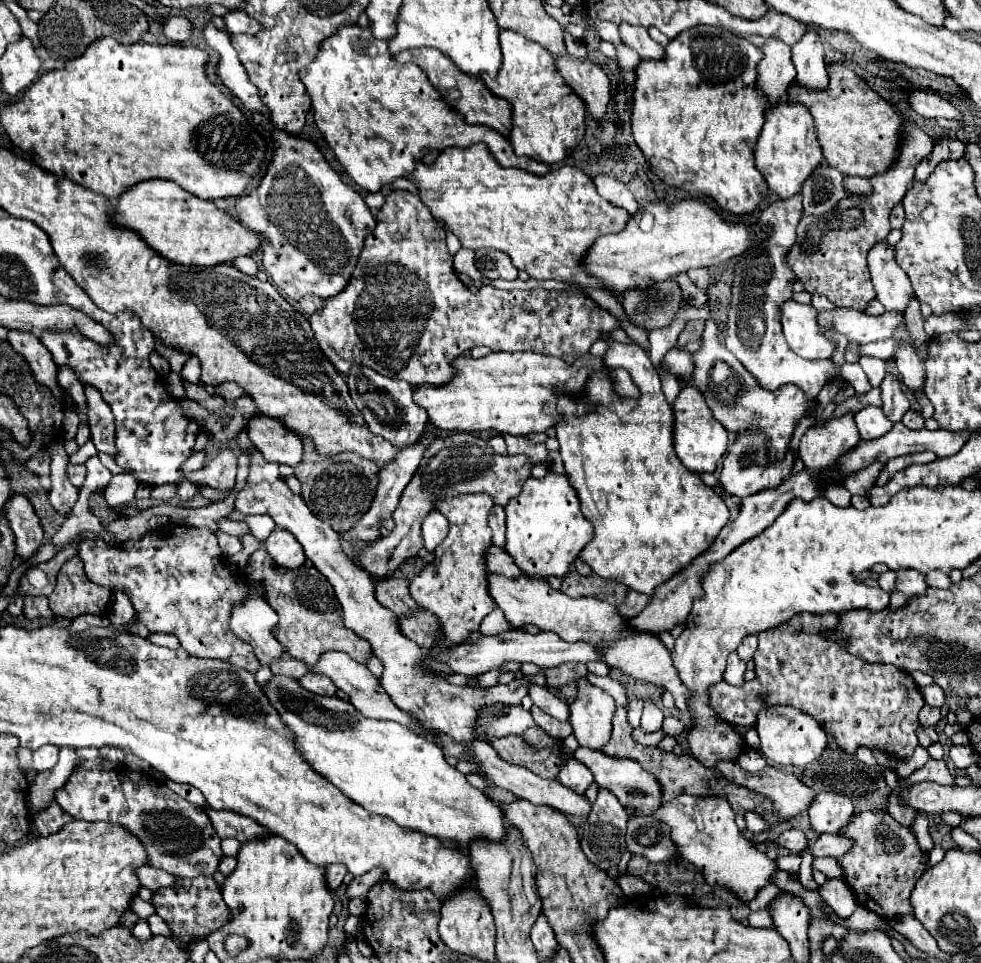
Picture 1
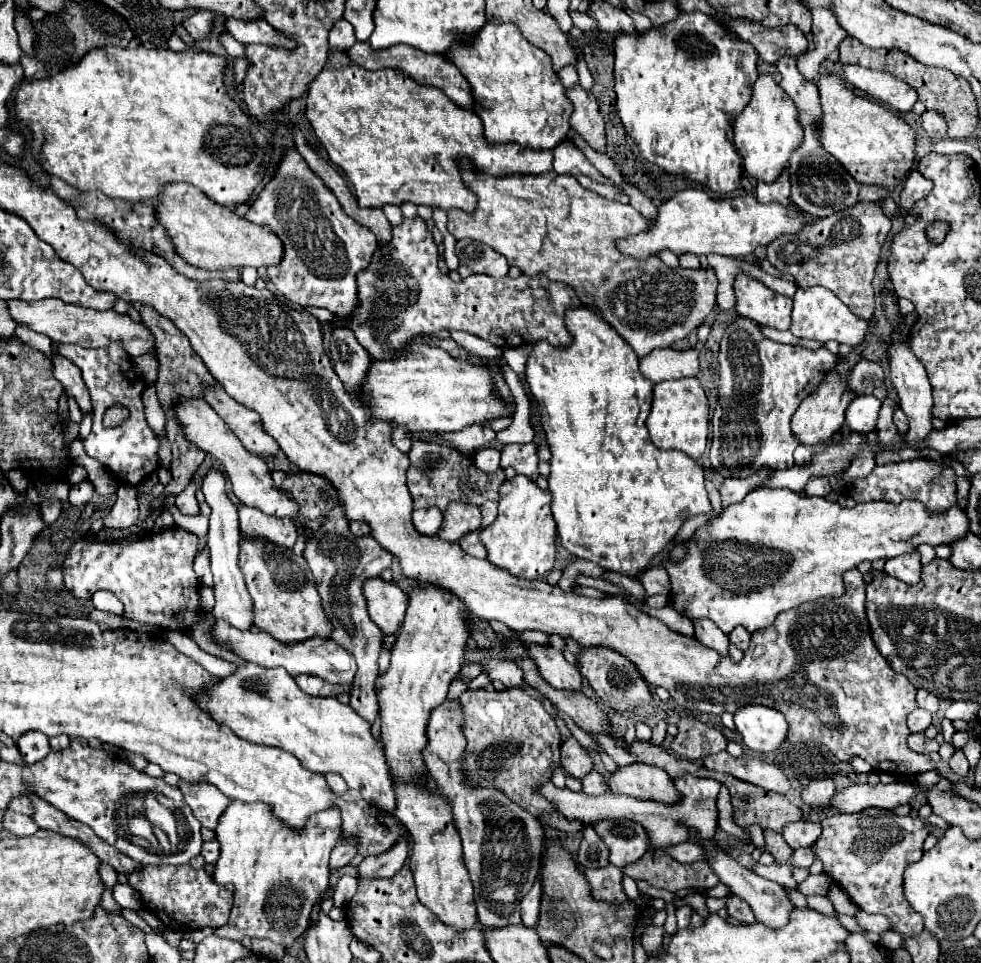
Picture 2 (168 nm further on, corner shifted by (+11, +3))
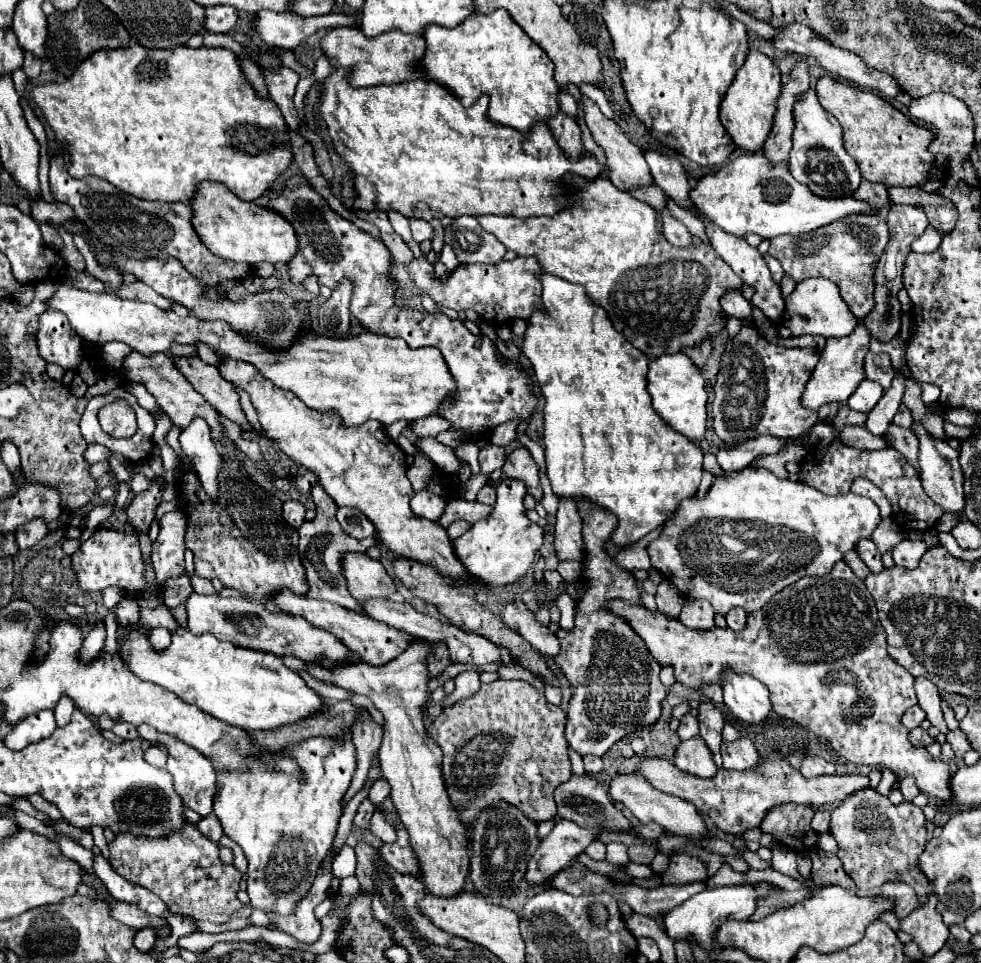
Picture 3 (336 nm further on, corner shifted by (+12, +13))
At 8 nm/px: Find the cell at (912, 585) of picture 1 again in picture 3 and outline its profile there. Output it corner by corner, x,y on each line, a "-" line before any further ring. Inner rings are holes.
902,540
894,550
892,550
892,558
894,558
894,564
896,566
902,566
902,568
916,568
922,554
928,550
928,546
924,542
912,542
912,540

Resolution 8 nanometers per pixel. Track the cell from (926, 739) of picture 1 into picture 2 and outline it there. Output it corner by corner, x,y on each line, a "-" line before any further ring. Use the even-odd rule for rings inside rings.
911,734
909,736
909,748
913,752
919,752
919,754
931,754
931,752
939,750
939,742
929,740
925,734

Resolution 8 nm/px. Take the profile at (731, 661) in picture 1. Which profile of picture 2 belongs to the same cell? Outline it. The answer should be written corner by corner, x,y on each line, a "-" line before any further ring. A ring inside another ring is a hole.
701,618
701,642
719,654
727,654
729,638
717,628
717,624
709,618

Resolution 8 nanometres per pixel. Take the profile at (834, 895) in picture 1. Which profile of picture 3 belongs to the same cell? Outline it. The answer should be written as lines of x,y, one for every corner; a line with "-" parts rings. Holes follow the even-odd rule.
776,842
772,846
772,854
774,854
772,856
774,870
778,870
778,872
782,872
782,874
786,874
786,876
790,876
790,878
794,878
798,882
804,882
804,878
796,870
796,854
788,846

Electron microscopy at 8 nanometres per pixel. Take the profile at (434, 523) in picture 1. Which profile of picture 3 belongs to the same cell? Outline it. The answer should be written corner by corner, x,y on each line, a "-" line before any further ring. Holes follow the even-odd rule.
422,490
422,492
414,494
414,498
410,500
410,506
412,506
416,516
432,520
432,522
438,522
438,518
442,516
442,512
446,508
446,500
436,496
436,494
432,494
432,492

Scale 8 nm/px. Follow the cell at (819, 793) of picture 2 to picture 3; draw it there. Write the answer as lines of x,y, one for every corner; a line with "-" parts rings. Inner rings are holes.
808,756
808,758
802,762
800,772
802,772
806,778
814,778
814,776
824,776
824,774
836,774
836,766
834,766
832,762
826,762
826,760
820,758
820,756

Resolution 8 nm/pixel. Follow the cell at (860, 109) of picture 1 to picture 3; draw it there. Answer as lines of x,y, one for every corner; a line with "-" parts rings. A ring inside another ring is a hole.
828,76
818,80
816,94
820,104
838,118
844,148
856,160
864,180
882,182
884,186
918,186
924,176
928,176
930,164
934,162
934,154
928,152
928,144
932,142
930,130
910,122
900,110
886,104
886,100
874,92
858,90

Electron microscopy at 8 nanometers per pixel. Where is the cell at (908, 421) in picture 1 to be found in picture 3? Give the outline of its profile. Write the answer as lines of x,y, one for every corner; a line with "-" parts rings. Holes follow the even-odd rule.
900,404
900,412
896,412
896,416
894,416
894,424
902,426
902,428
910,428
910,424
912,424
912,412
904,404

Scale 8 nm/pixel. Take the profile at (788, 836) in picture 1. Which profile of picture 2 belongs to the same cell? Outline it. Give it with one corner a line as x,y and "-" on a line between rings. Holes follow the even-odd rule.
793,822
789,826
785,826
783,830
783,838
785,842
795,850
795,848
801,848
801,846
813,846
817,842
821,834
821,824
817,822

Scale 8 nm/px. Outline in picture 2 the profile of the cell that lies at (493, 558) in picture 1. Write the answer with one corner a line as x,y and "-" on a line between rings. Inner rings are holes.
469,532
465,534
461,540
459,540
463,552
471,554
471,556
477,556
477,558
485,558
485,548
481,546
481,540
479,540
479,534
477,532

